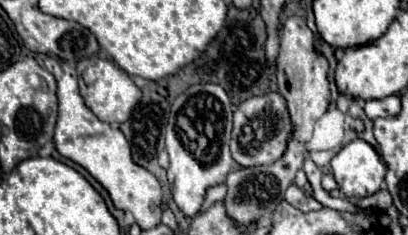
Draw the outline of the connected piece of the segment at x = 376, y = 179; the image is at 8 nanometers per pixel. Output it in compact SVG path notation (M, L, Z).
M354 139L332 159L332 173L346 197L366 197L380 189L388 165L366 141Z

